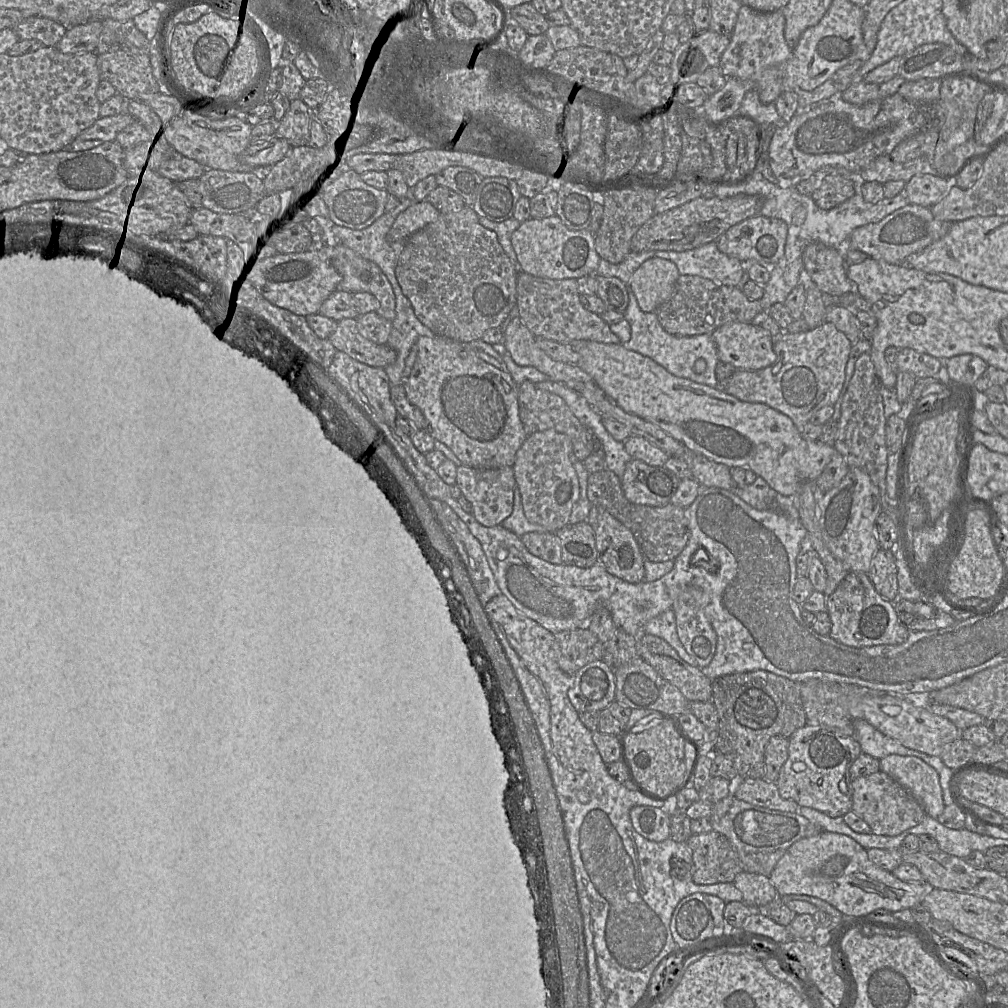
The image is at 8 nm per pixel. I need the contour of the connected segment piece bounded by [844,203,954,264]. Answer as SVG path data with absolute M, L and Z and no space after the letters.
M908 203L877 223L854 229L844 248L859 250L868 257L883 260L889 264L902 264L909 256L921 252L942 238L953 223L935 219L930 207Z

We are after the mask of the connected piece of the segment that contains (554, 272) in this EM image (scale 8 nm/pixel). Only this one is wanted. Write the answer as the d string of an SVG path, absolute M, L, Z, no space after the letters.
M557 215L522 222L512 233L511 242L520 270L541 278L562 280L595 275L601 259L595 250L595 234L569 230Z

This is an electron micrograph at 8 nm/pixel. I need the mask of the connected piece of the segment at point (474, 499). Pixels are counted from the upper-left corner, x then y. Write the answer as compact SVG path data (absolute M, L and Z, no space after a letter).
M457 466L456 485L465 499L472 505L472 515L485 527L501 525L513 511L514 488L516 485L512 467L499 469L475 469Z

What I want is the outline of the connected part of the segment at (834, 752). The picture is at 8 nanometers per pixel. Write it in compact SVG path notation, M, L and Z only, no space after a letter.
M806 725L794 732L788 740L789 757L776 781L780 796L831 818L843 817L850 812L853 803L850 767L862 753L855 737L825 725Z

